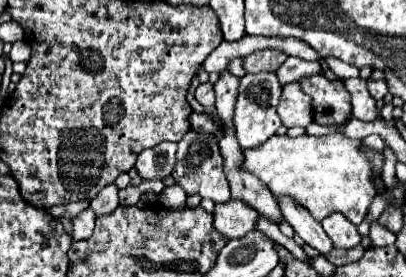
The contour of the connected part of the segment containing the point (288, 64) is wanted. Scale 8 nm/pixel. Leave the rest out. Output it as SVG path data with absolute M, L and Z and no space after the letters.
M287 58L283 62L283 66L277 70L277 76L281 80L281 84L289 84L289 82L295 82L295 80L301 80L305 76L313 76L313 74L319 74L321 72L321 64L315 60L315 62L309 62L309 60L301 60L301 58Z

